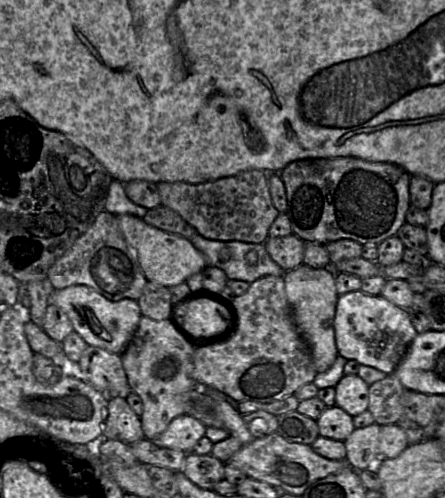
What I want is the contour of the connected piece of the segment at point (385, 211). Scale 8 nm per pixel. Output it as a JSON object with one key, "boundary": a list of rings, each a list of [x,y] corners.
{"boundary":[[[355,157],[303,159],[289,163],[279,173],[286,190],[286,213],[292,232],[304,242],[327,244],[339,239],[351,239],[362,245],[379,244],[396,235],[406,222],[406,212],[411,205],[411,174],[397,164],[370,162]]]}

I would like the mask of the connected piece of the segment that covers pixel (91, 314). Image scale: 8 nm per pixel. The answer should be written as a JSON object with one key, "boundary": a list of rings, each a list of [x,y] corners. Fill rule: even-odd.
{"boundary":[[[72,285],[54,290],[48,296],[48,304],[59,307],[69,318],[73,329],[88,345],[105,349],[114,354],[121,354],[131,341],[142,316],[136,300],[125,298],[110,301],[85,285]]]}

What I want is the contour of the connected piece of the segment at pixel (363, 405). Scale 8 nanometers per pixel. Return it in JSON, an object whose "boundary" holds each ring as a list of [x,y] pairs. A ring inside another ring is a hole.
{"boundary":[[[344,375],[335,386],[336,405],[352,417],[368,410],[369,385],[358,375]]]}

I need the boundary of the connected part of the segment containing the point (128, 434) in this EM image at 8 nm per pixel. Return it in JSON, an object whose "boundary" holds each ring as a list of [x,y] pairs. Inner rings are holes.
{"boundary":[[[109,397],[102,438],[128,444],[145,438],[140,416],[131,409],[124,397]]]}

